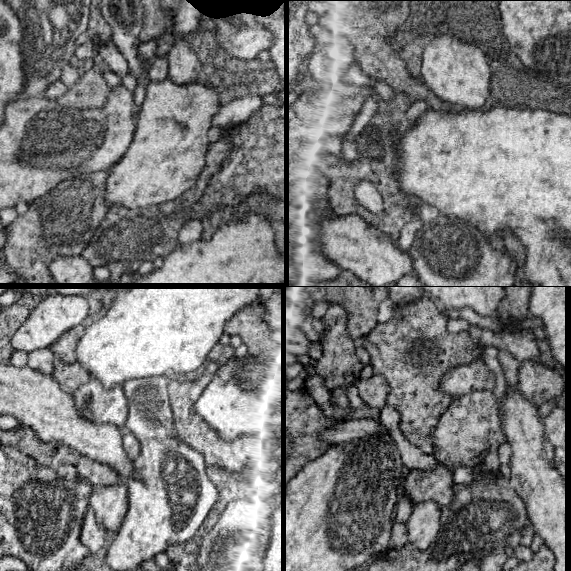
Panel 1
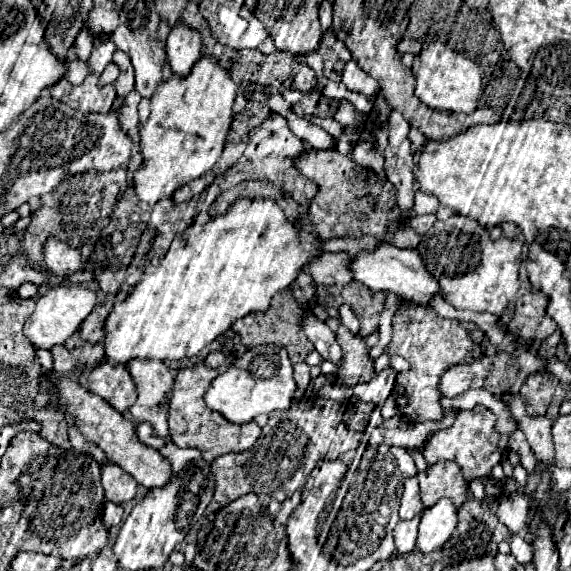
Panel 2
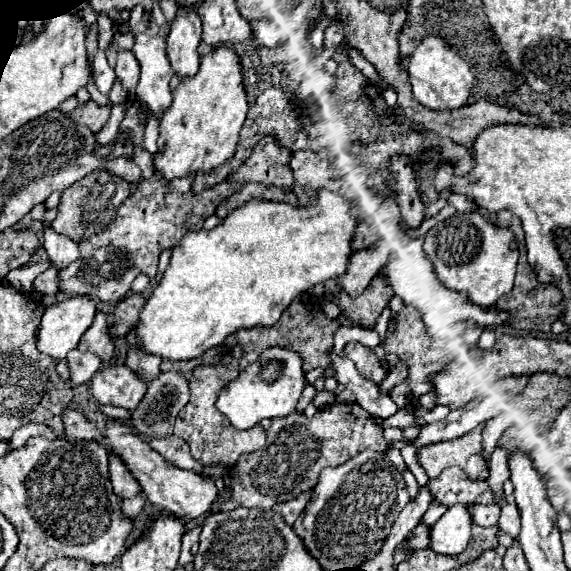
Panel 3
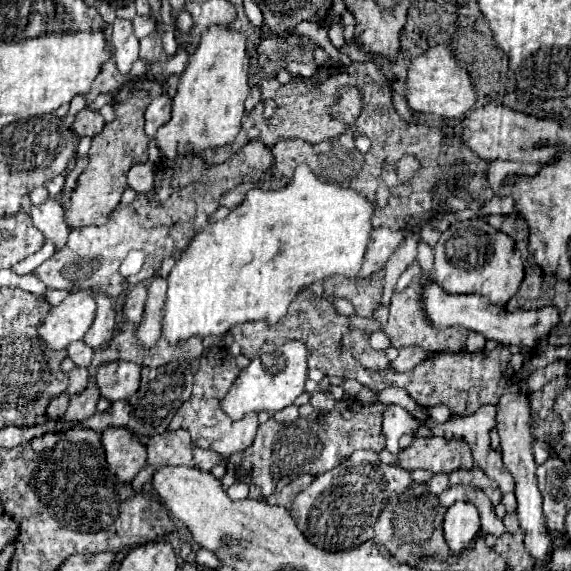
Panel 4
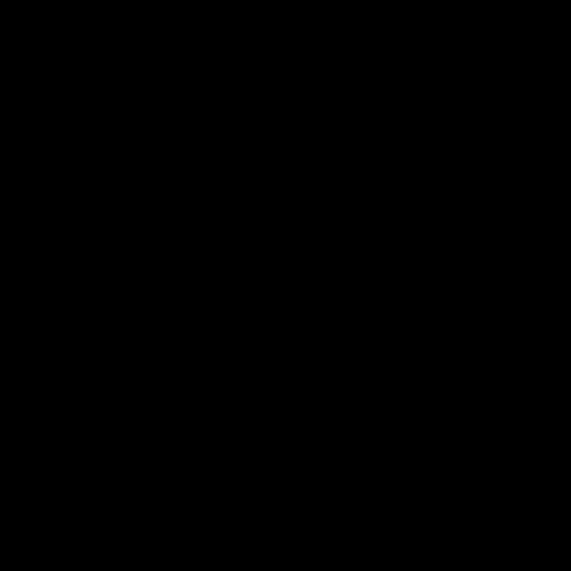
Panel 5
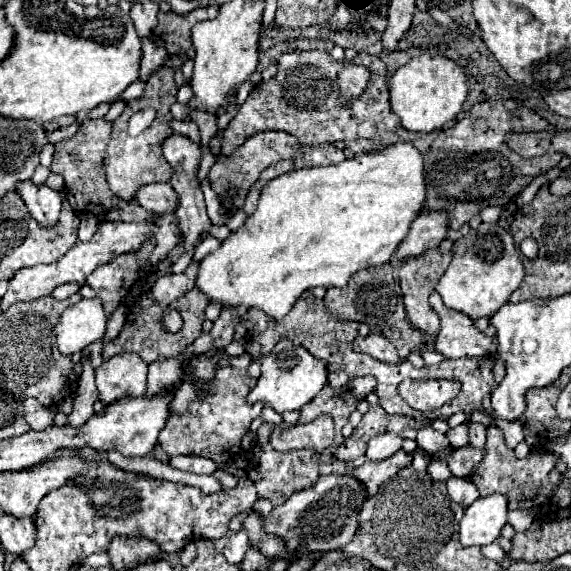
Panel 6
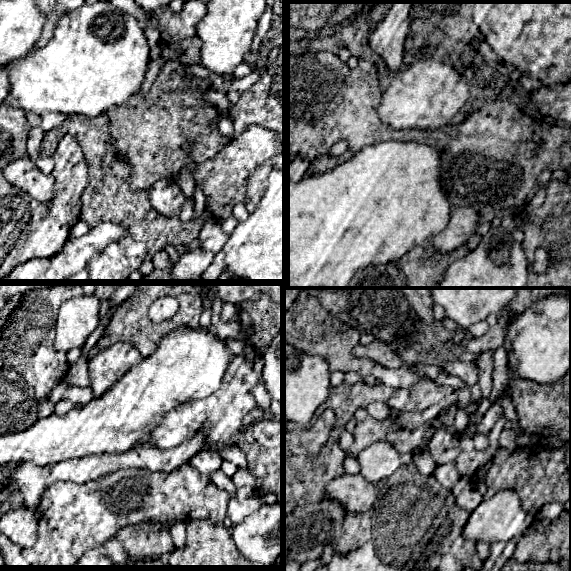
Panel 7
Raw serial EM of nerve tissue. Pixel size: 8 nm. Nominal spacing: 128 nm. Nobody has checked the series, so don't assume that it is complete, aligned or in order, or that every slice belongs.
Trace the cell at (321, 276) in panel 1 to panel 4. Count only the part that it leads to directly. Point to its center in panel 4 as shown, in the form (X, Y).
(384, 240)

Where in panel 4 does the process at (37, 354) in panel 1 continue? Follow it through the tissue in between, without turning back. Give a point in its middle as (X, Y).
(83, 354)

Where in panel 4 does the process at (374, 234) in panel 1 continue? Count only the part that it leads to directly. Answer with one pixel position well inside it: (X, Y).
(524, 331)

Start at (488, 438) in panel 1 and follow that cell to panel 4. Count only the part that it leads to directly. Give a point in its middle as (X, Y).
(443, 455)

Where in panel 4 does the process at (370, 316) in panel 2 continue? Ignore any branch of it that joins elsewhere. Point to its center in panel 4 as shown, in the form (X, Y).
(366, 294)

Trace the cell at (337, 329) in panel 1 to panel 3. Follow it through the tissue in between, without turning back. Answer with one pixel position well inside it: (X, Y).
(368, 364)

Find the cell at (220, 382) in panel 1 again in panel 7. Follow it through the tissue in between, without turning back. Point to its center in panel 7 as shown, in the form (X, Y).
(297, 383)

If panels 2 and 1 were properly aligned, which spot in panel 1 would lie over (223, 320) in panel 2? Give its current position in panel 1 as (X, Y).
(217, 330)

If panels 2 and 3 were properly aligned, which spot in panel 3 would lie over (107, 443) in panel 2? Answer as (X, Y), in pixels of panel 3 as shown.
(111, 449)

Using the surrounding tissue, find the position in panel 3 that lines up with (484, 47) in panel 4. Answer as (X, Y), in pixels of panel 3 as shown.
(480, 41)

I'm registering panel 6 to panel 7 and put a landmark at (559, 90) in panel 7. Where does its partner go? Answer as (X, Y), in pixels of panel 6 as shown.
(555, 86)

